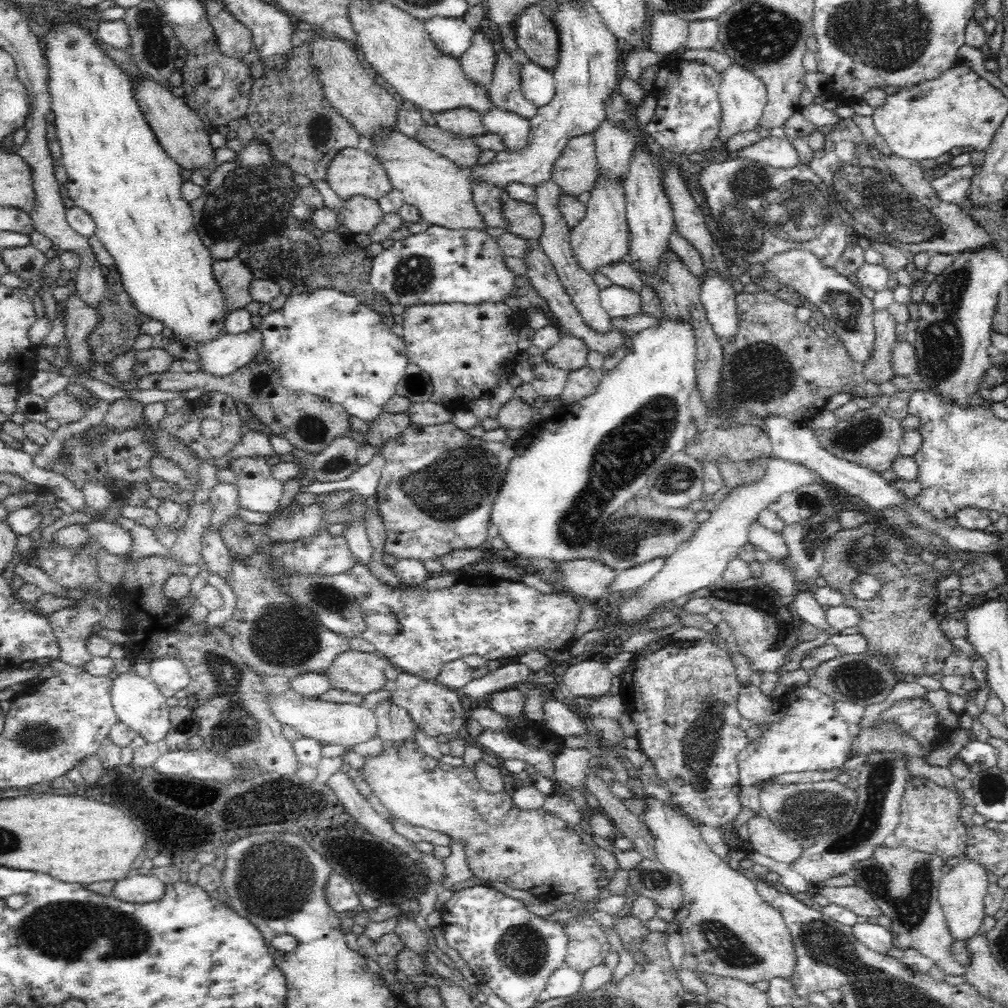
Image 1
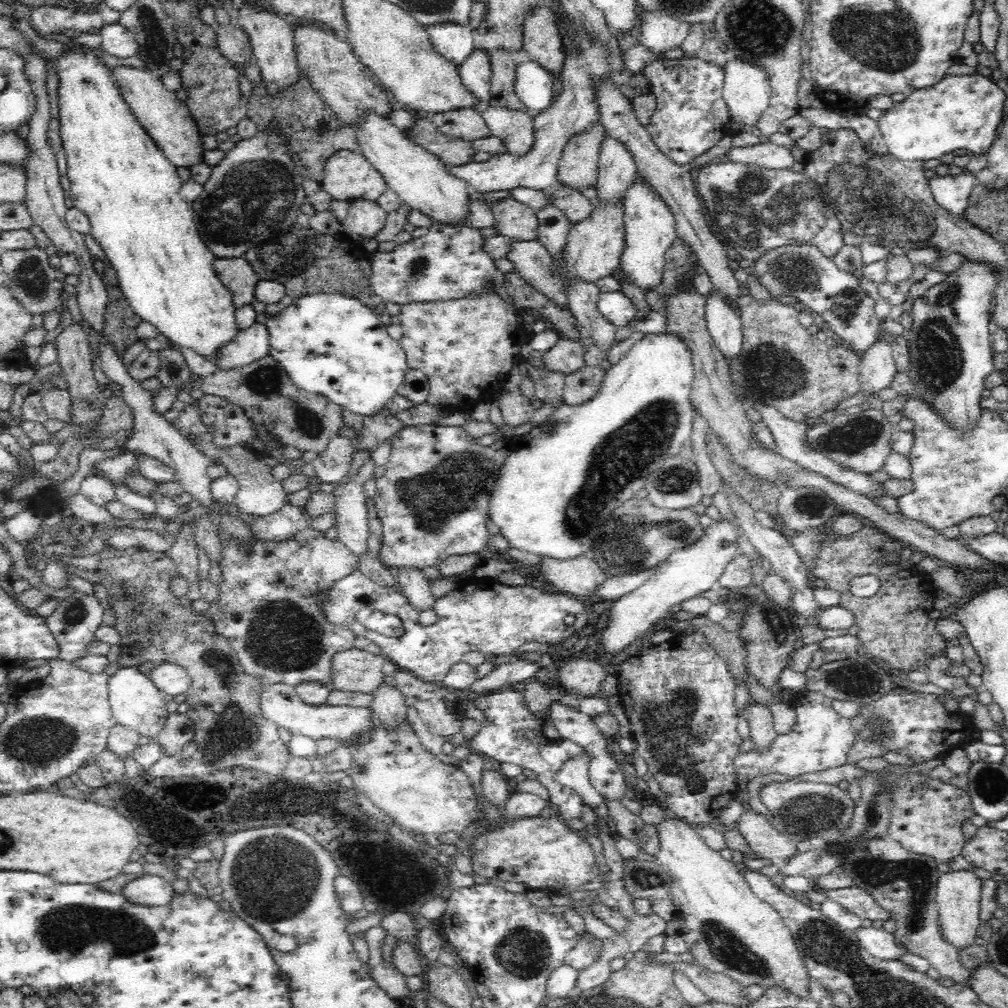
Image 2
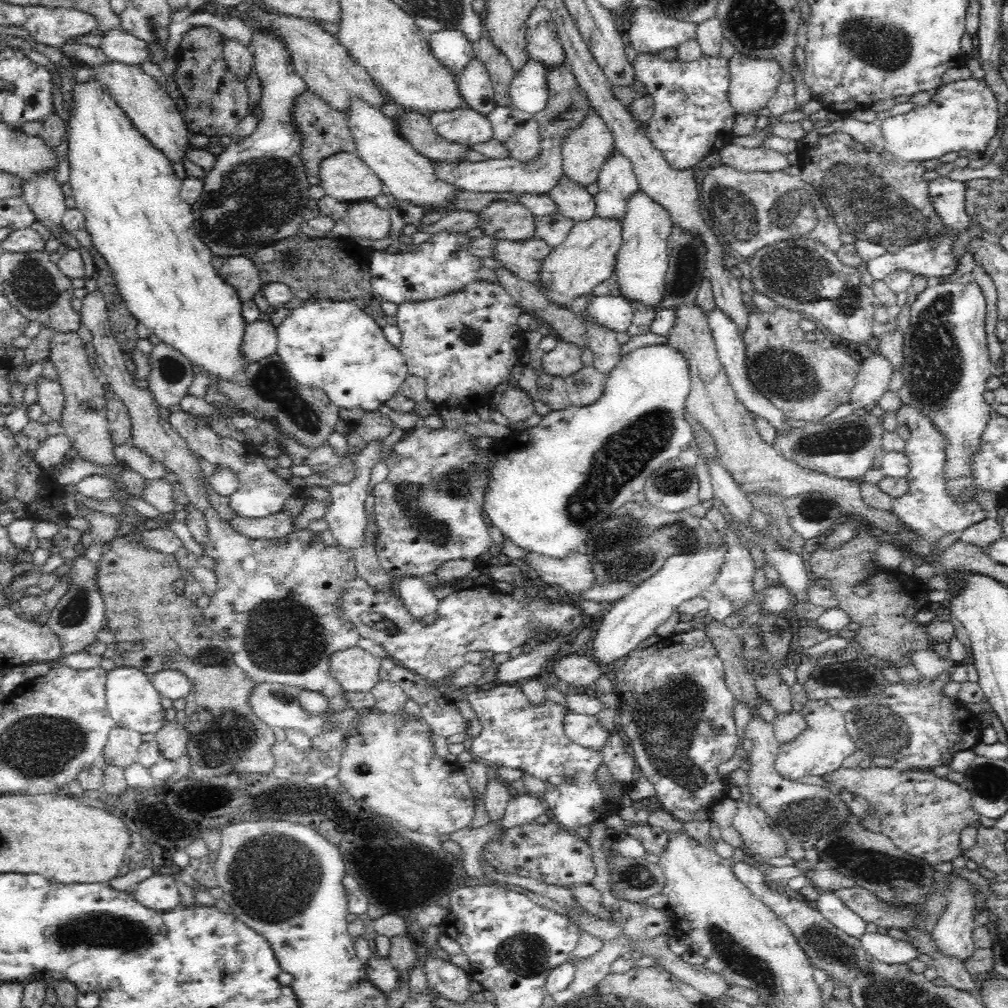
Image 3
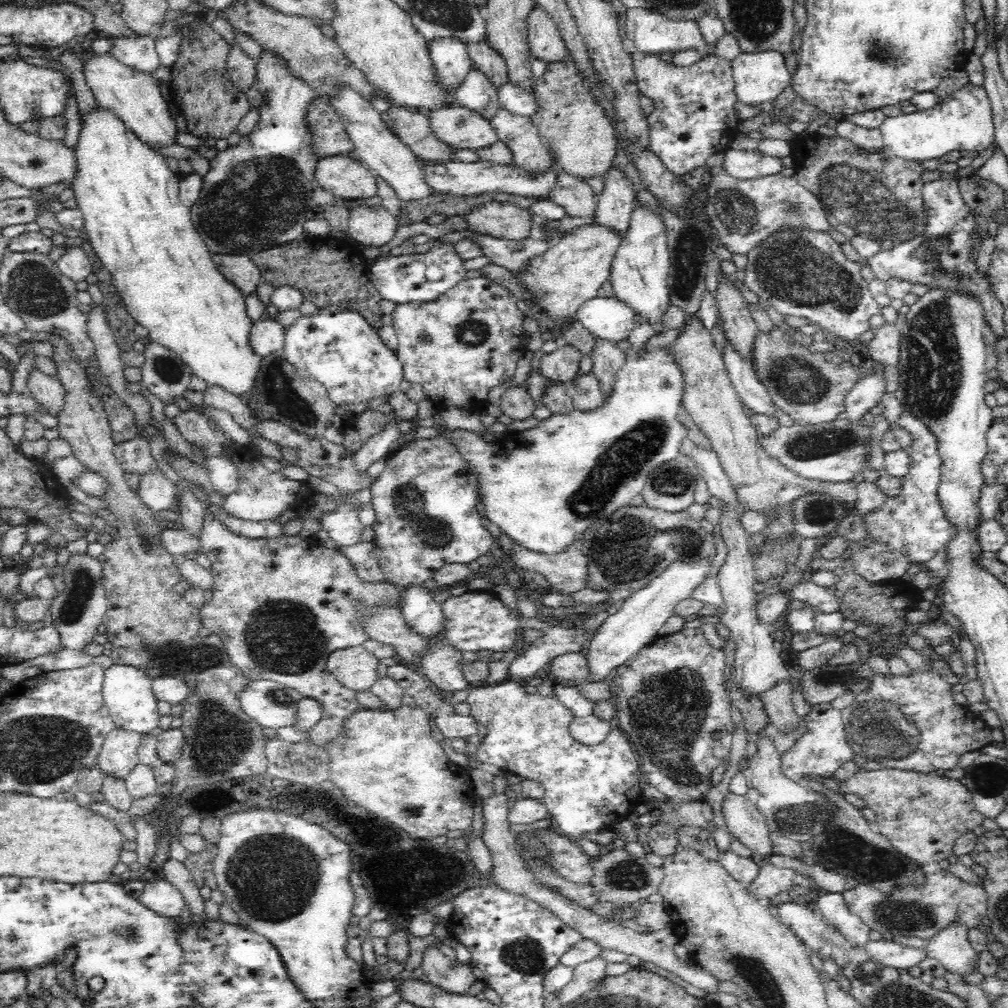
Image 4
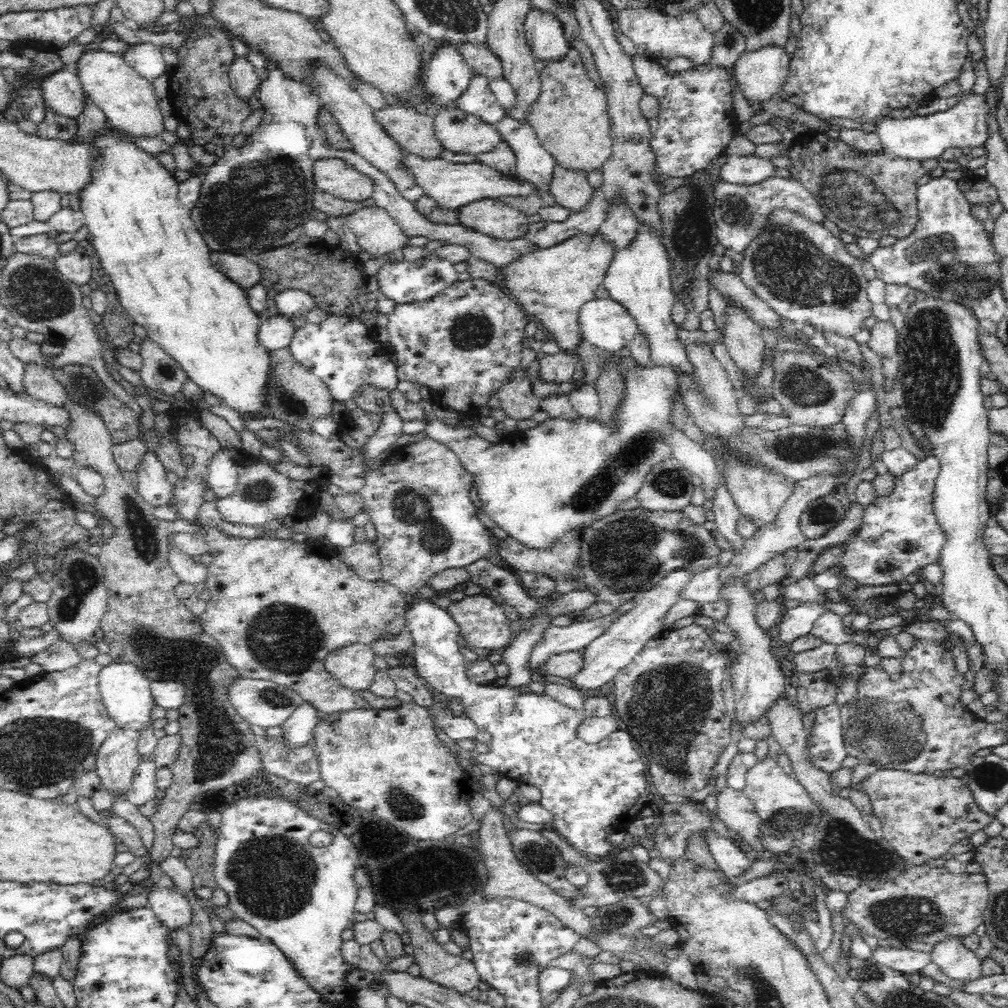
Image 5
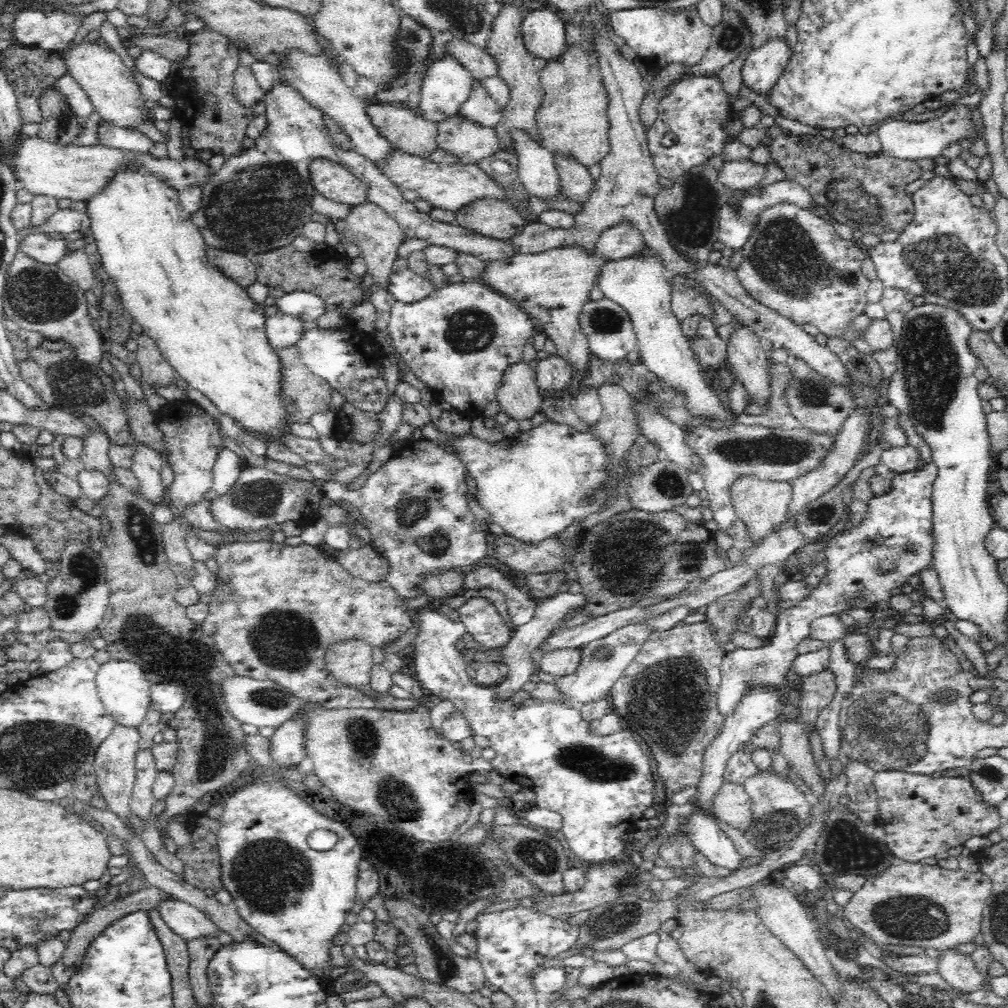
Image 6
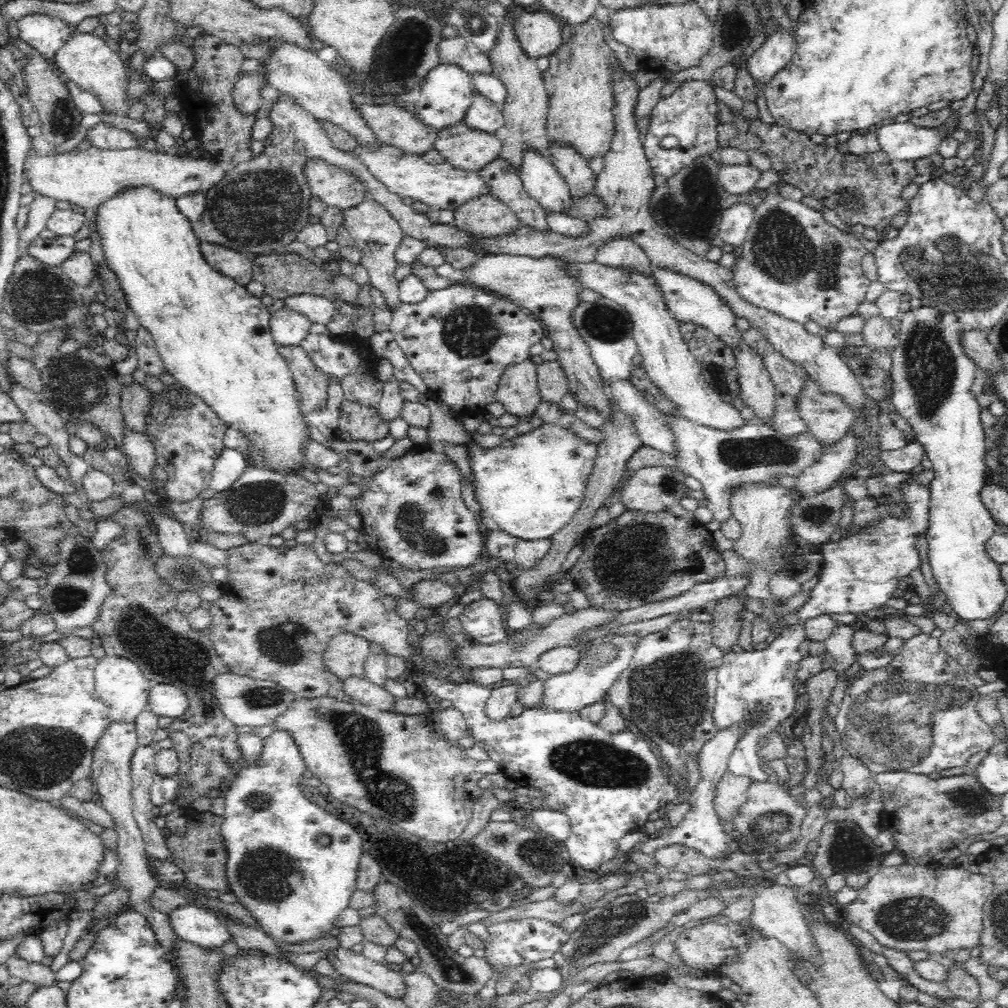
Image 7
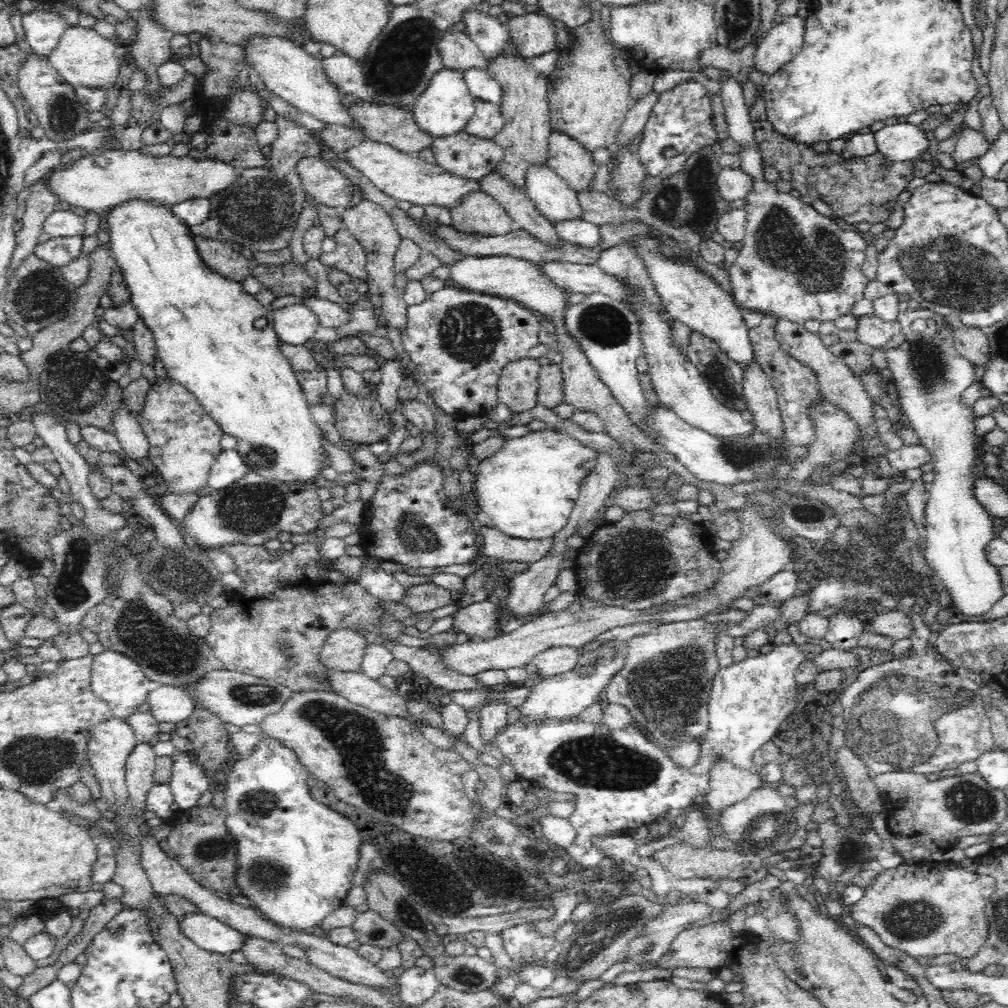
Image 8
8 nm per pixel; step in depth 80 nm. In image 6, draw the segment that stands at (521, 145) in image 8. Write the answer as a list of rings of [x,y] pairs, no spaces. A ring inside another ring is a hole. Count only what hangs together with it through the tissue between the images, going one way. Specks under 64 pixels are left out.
[[[502,4],[501,10],[494,20],[492,30],[489,34],[486,50],[496,59],[497,75],[504,79],[509,88],[509,100],[503,108],[503,119],[495,126],[496,134],[500,139],[501,150],[508,151],[508,154],[516,155],[516,141],[514,141],[514,130],[520,130],[528,134],[533,142],[542,144],[542,136],[539,136],[537,115],[542,107],[544,91],[541,84],[539,70],[534,67],[534,55],[528,54],[525,50],[522,39],[521,22],[524,19],[524,12],[516,4]]]

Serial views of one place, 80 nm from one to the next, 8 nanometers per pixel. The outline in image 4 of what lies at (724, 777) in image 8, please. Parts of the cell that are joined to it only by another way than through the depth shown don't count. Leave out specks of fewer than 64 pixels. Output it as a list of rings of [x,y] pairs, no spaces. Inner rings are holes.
[[[728,792],[722,803],[725,828],[752,851],[752,858],[760,861],[775,855],[766,817],[745,795]]]

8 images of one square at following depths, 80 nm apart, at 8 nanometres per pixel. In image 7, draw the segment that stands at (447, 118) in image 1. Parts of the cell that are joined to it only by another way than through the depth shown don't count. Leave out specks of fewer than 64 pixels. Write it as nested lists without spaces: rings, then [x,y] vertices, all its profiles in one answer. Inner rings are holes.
[[[460,121],[454,127],[446,127],[442,131],[437,132],[435,138],[434,149],[438,150],[446,163],[450,163],[452,167],[462,169],[464,171],[482,171],[485,164],[491,163],[499,156],[502,143],[494,134],[484,131],[474,131],[468,127],[464,121]]]

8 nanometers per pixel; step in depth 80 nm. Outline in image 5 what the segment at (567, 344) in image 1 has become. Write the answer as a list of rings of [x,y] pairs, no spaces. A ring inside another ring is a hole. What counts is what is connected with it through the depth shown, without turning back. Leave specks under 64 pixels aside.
[[[568,352],[548,354],[540,358],[539,379],[546,382],[573,382],[574,372],[580,367],[579,356],[569,355]]]

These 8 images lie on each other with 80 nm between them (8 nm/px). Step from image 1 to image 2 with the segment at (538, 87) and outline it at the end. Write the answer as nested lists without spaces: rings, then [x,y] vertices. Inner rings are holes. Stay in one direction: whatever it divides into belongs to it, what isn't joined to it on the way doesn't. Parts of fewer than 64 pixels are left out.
[[[534,61],[520,63],[516,70],[516,97],[534,116],[553,102],[553,72]]]

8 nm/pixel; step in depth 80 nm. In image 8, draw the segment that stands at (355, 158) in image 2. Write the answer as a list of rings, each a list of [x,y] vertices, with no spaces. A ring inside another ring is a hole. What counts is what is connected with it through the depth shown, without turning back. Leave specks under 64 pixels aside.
[[[304,157],[297,161],[295,168],[304,190],[320,204],[352,208],[363,199],[361,189],[324,159]]]

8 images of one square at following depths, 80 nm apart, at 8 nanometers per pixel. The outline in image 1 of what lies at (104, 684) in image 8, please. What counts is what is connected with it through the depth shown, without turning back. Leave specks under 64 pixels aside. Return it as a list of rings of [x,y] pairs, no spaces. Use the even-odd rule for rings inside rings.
[[[131,667],[128,673],[120,673],[113,679],[111,700],[117,719],[130,728],[136,735],[144,738],[146,743],[164,744],[165,737],[171,728],[166,696],[158,689],[150,676],[140,677]]]

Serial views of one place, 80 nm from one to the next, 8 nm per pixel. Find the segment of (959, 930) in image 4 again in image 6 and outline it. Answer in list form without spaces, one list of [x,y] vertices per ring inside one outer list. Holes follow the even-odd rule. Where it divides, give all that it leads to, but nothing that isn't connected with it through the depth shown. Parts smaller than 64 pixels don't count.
[[[948,948],[937,961],[939,973],[952,988],[962,994],[982,990],[984,978],[970,956],[956,948]]]

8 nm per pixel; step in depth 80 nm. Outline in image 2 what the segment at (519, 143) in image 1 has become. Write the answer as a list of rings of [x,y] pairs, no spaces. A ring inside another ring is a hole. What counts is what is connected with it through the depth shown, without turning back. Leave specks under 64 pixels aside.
[[[490,106],[483,112],[483,119],[487,123],[492,136],[497,136],[505,144],[512,156],[523,157],[531,150],[535,142],[535,119],[530,112],[510,108]]]

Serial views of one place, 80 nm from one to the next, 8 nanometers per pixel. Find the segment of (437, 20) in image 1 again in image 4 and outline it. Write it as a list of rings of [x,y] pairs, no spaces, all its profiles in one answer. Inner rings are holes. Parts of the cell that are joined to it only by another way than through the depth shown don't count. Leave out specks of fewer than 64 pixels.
[[[443,36],[428,45],[437,86],[445,94],[454,95],[472,68],[466,43],[454,36]]]

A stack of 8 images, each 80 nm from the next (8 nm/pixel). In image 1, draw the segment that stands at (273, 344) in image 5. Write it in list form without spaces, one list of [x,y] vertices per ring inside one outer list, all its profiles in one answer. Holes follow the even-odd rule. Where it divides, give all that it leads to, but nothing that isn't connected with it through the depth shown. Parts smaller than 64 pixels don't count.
[[[250,329],[238,334],[224,333],[203,347],[196,347],[199,371],[214,376],[227,376],[247,366],[263,348],[262,333]]]

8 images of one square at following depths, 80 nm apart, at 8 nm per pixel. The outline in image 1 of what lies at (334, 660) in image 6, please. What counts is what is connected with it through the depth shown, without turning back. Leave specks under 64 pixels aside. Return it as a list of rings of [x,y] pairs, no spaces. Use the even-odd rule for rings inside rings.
[[[348,649],[336,656],[327,675],[332,688],[364,697],[384,688],[387,679],[384,670],[389,665],[389,660],[378,656],[377,652],[356,652]]]

